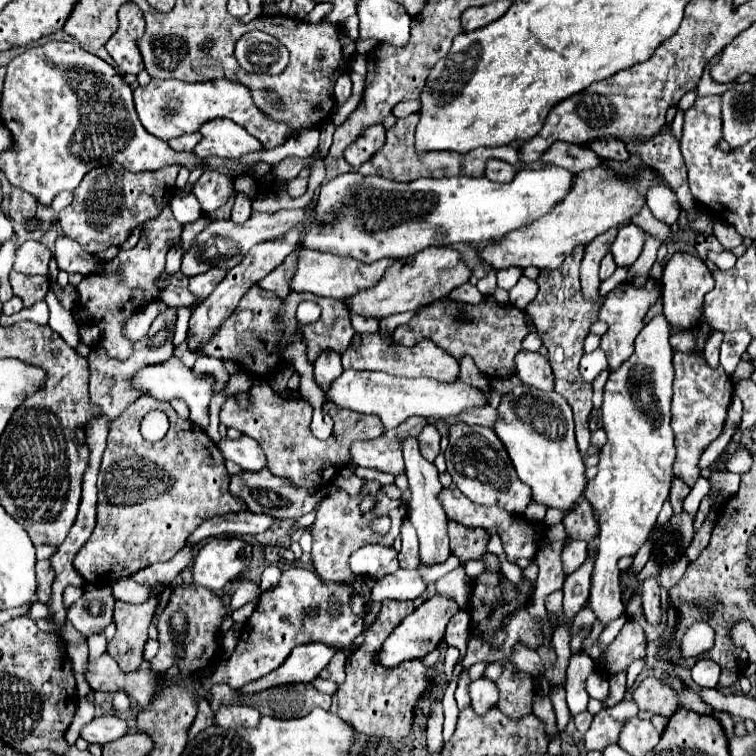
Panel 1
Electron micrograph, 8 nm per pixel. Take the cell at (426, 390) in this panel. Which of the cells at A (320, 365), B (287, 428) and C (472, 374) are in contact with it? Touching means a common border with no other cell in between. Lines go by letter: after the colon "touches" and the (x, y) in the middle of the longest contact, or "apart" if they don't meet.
A: touches (333, 380)
B: touches (361, 413)
C: touches (470, 384)

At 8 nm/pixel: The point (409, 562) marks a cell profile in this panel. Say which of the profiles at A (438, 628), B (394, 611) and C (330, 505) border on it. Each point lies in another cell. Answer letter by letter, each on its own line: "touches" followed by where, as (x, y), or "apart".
A: apart
B: apart
C: touches (401, 526)

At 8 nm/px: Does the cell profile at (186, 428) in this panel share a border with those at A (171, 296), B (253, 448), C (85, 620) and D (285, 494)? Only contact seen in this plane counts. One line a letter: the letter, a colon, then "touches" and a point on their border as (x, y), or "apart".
A: apart
B: touches (220, 452)
C: touches (100, 586)
D: touches (235, 495)

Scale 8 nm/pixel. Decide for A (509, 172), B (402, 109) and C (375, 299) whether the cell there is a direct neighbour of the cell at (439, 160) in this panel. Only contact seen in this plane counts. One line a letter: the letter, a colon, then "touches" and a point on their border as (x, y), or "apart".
A: touches (500, 160)
B: touches (408, 115)
C: apart

